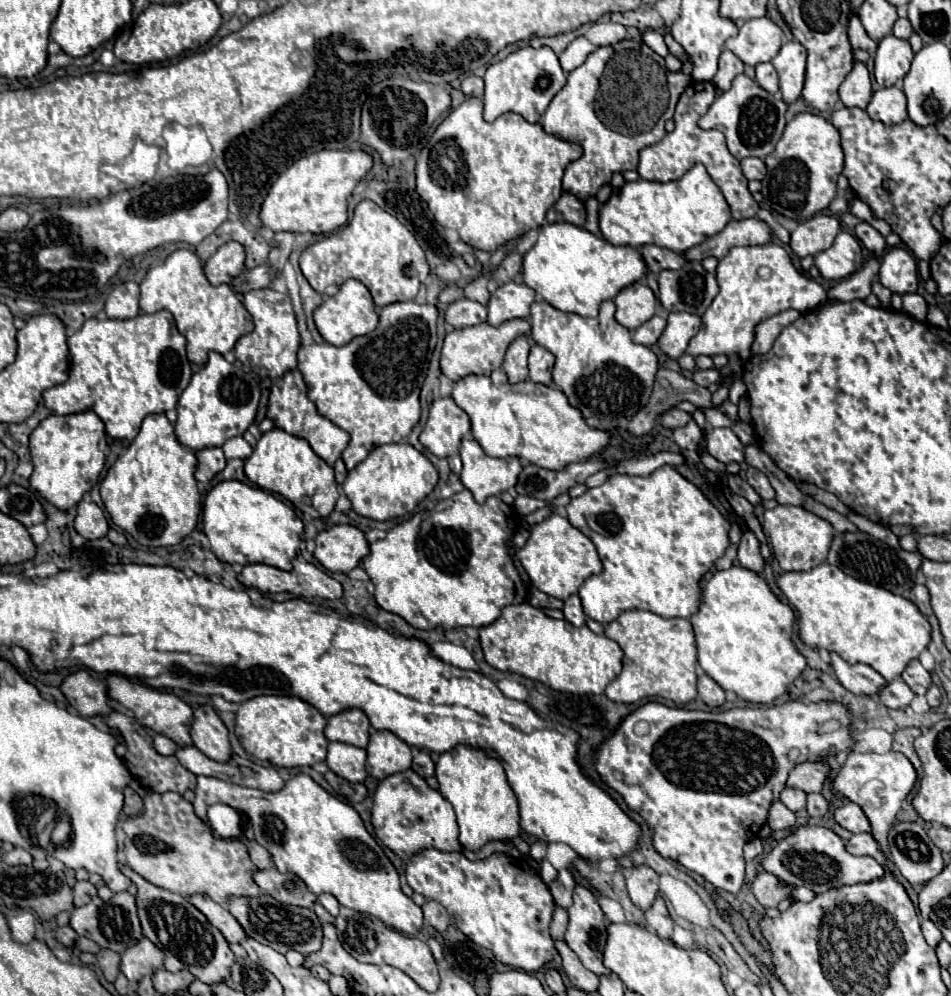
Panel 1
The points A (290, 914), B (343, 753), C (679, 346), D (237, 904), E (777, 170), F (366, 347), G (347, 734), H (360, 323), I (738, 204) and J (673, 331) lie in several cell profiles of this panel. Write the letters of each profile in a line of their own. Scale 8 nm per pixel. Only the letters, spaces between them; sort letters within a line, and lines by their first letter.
A D
B
C J
E
F
G
H
I

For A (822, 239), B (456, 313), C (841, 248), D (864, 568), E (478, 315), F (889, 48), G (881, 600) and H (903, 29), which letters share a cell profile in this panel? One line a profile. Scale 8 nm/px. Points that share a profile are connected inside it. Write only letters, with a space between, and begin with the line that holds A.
A
B E
C
D
F
G
H

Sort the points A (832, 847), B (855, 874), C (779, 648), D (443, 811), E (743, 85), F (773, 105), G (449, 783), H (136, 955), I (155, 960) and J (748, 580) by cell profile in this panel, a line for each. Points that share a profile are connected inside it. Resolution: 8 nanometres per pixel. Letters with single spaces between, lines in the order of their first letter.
A B
C J
D
E F
G
H I

